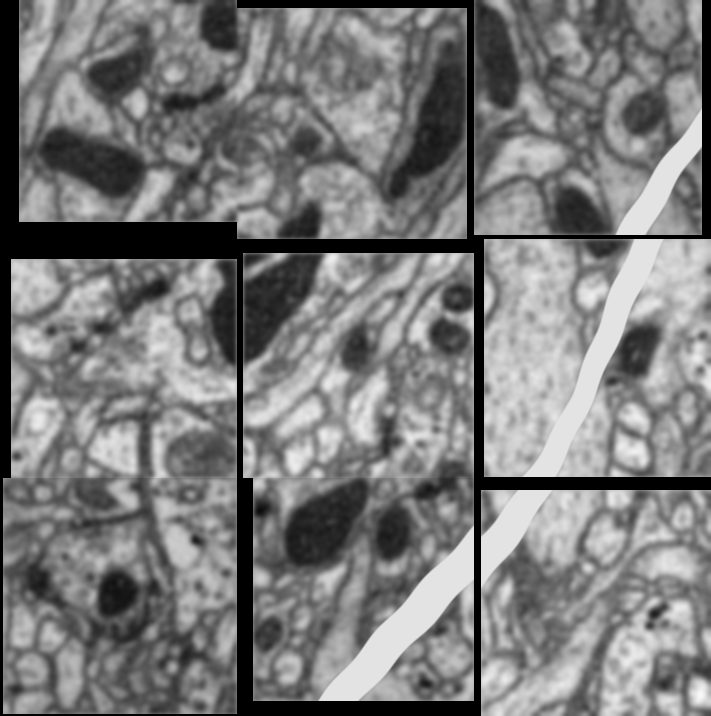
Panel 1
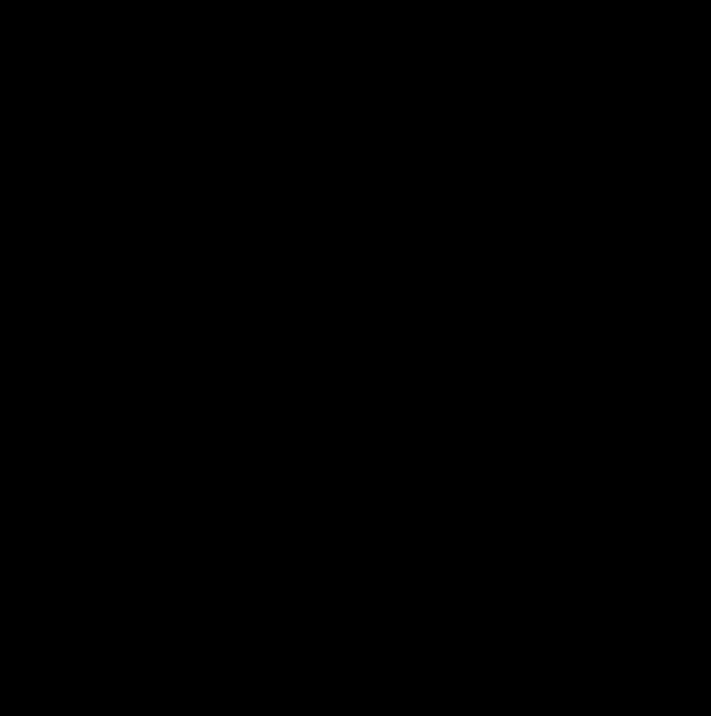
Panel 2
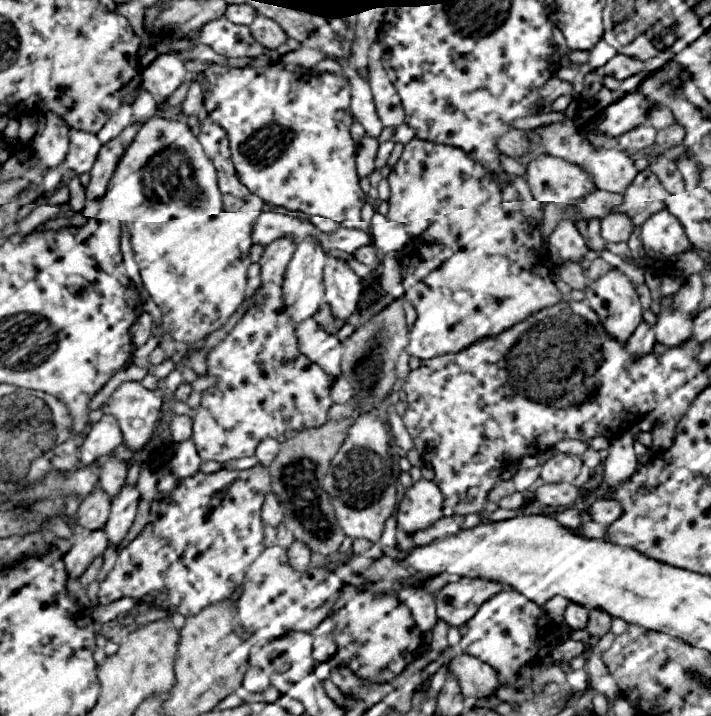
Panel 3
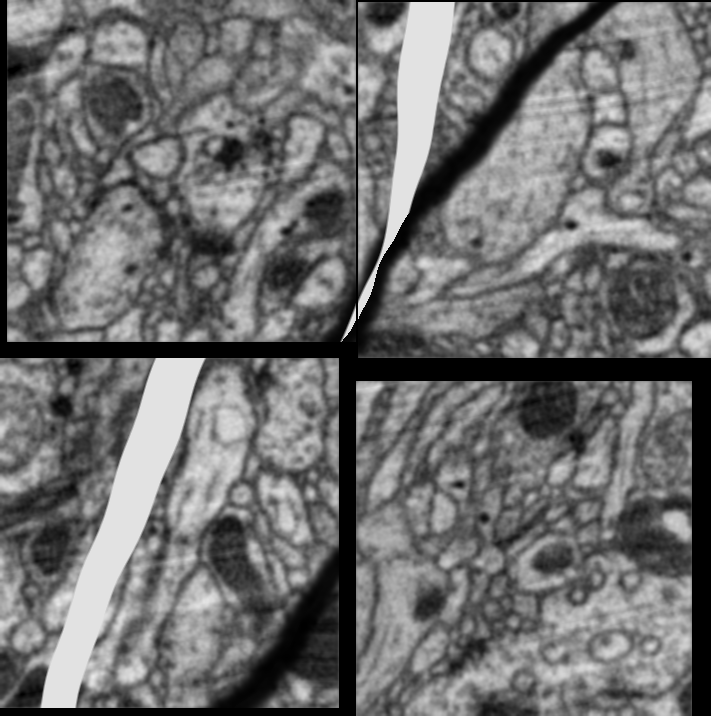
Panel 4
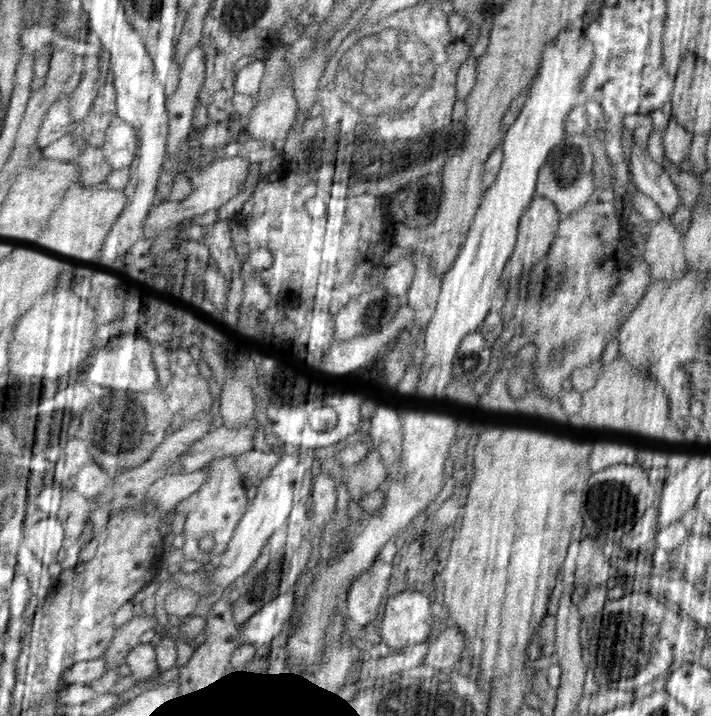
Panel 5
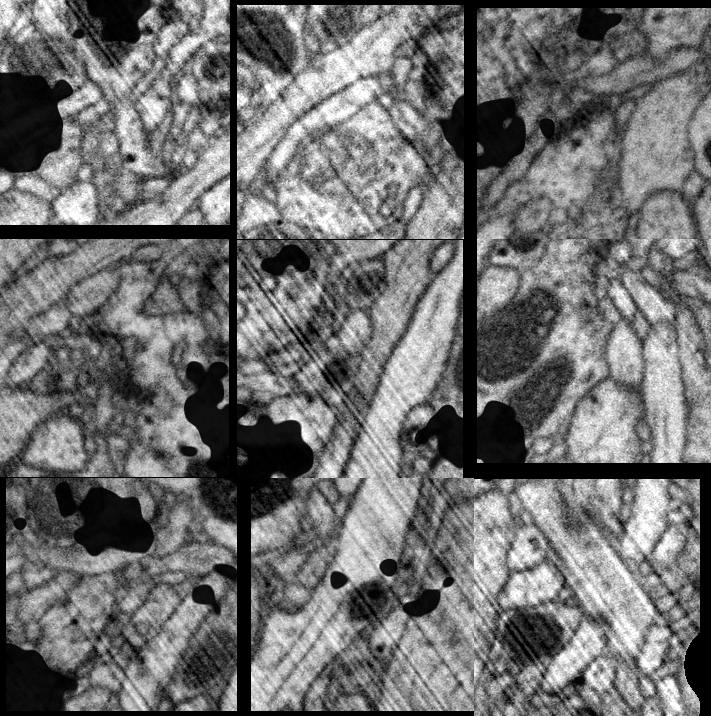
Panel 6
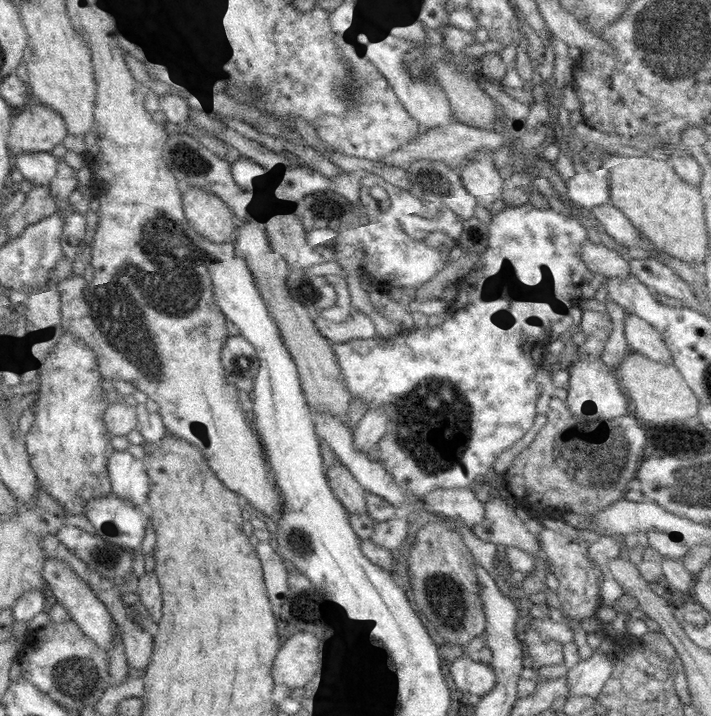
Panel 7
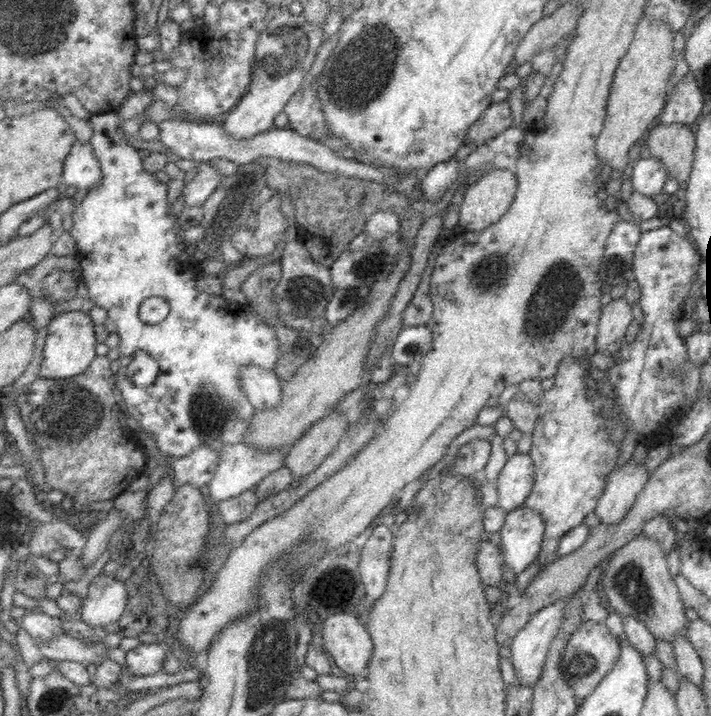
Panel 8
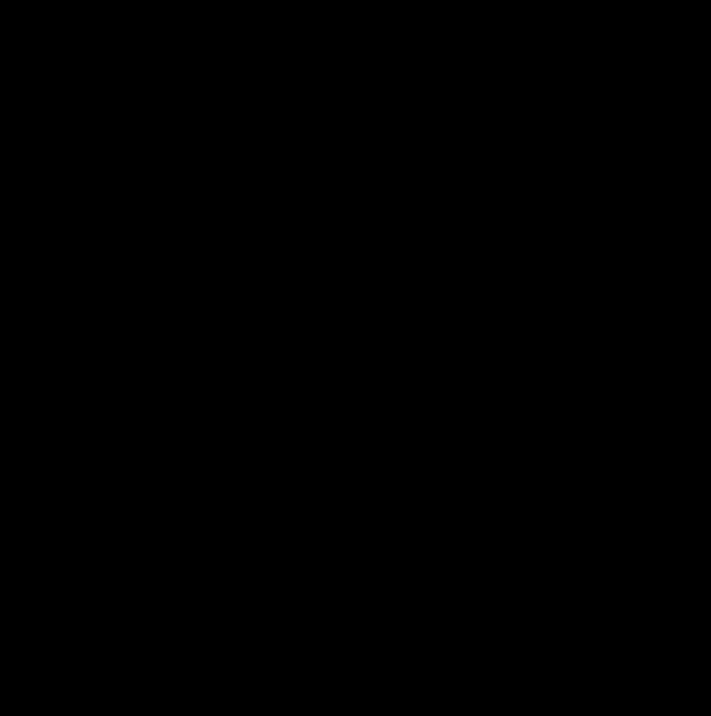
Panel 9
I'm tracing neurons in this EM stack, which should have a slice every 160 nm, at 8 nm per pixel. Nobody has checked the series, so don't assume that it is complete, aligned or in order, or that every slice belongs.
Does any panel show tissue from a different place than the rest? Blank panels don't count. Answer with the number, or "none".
3

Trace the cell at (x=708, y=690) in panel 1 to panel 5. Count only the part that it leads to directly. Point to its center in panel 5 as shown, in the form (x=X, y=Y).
(x=693, y=687)

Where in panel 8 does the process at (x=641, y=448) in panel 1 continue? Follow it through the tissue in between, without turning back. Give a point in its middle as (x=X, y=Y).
(x=521, y=532)

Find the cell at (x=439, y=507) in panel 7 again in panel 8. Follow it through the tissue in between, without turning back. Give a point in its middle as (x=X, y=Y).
(x=200, y=469)

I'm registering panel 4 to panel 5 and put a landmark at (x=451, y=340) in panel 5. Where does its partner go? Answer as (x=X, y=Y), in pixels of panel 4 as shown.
(x=122, y=697)

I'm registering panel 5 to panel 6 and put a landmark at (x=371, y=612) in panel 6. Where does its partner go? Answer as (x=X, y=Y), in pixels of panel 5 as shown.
(x=424, y=501)

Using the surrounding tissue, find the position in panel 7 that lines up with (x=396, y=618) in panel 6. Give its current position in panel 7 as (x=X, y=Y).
(x=264, y=556)

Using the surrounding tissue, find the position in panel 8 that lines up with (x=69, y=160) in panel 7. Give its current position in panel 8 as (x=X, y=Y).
(x=628, y=165)

